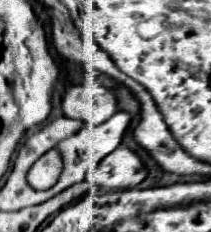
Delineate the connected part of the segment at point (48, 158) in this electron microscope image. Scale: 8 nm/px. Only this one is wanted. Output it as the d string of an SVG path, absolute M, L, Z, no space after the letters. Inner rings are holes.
M58 149L48 151L46 155L42 155L42 159L38 159L38 163L34 163L34 167L28 171L28 183L34 189L50 189L60 173L62 173L62 155Z

